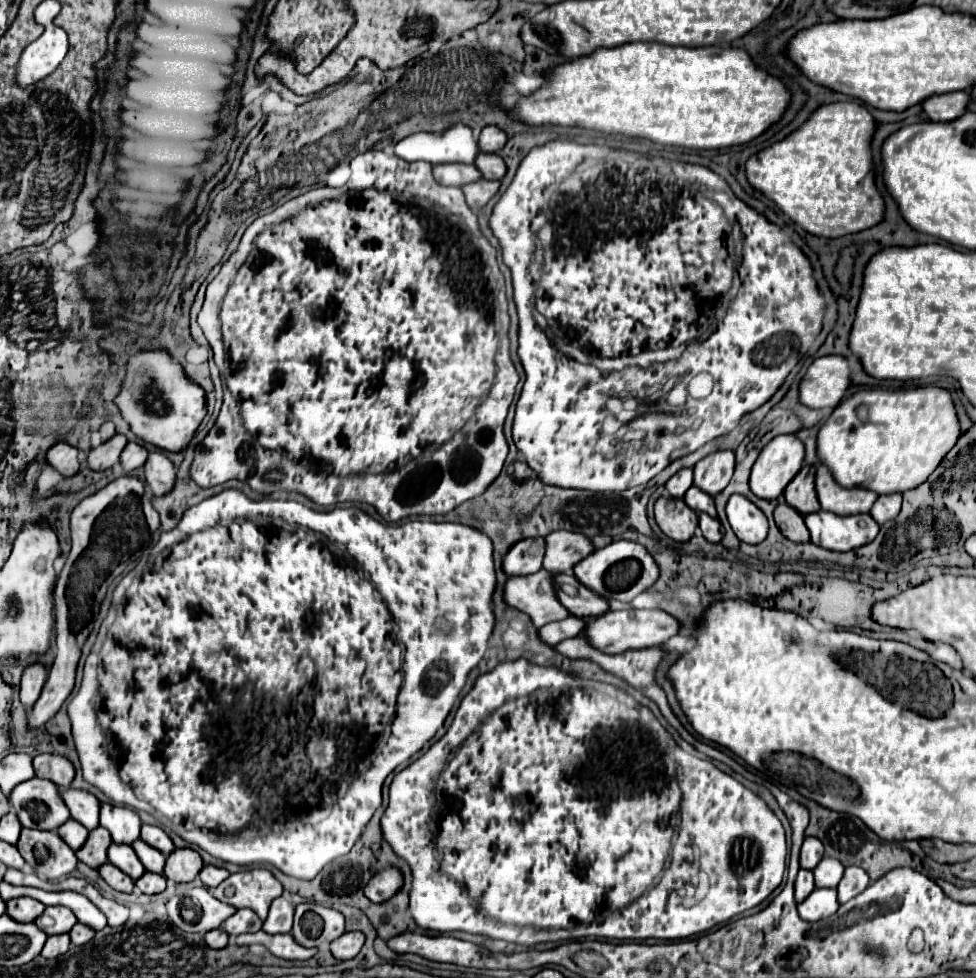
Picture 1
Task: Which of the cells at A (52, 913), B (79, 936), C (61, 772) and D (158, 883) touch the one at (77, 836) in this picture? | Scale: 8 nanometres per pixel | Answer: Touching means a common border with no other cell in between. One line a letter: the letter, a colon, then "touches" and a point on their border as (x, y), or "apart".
A: apart
B: apart
C: apart
D: apart

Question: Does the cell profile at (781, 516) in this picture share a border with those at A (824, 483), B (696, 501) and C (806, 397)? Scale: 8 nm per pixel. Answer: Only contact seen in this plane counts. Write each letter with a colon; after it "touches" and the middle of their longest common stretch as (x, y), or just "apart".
A: apart
B: apart
C: apart

